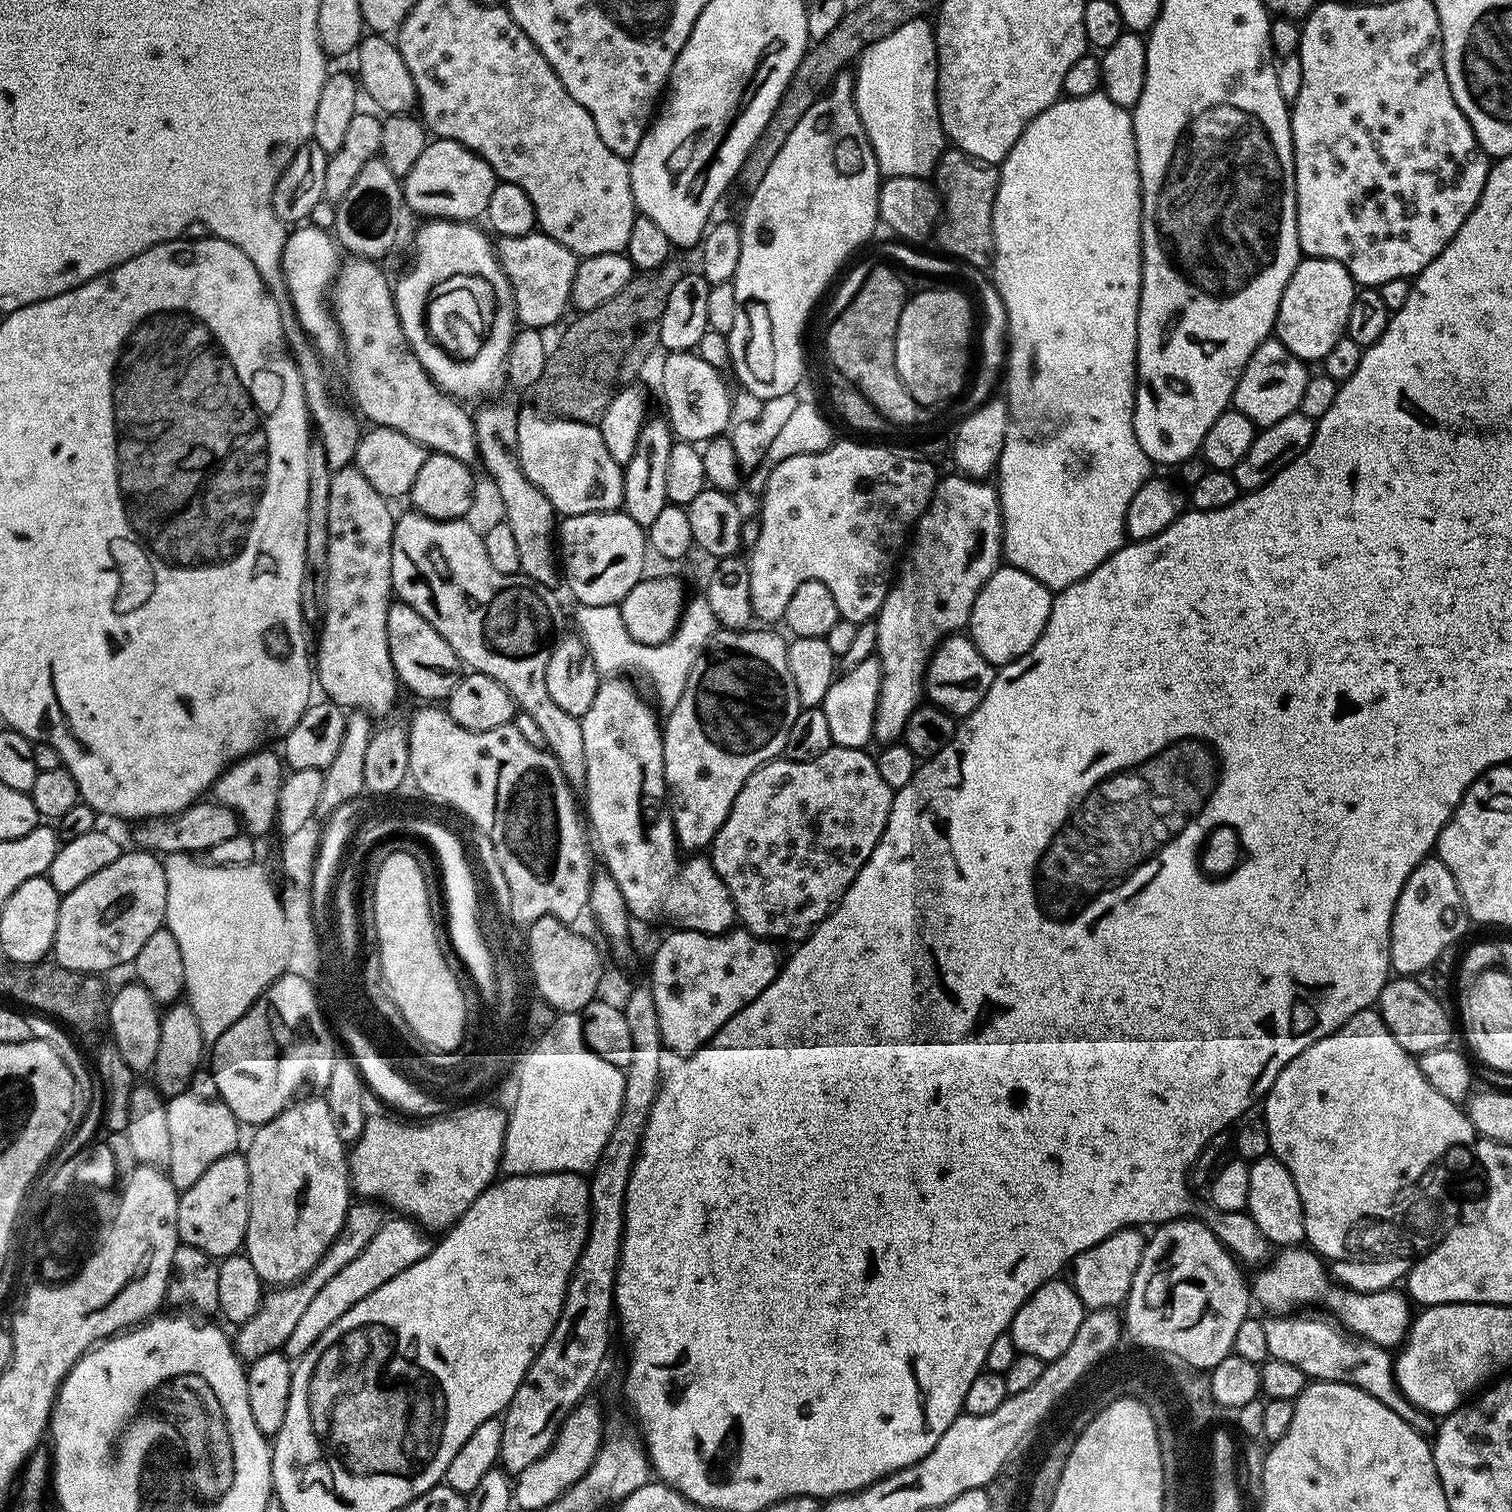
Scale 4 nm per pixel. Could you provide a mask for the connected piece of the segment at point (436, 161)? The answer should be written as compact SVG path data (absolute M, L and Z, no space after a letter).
M433 139L422 150L418 157L418 162L414 162L414 167L410 174L402 178L404 190L404 202L409 213L417 212L420 218L430 220L462 220L465 222L476 222L487 213L490 206L490 194L494 194L498 177L494 169L478 154L474 154L464 144L459 144L453 140Z

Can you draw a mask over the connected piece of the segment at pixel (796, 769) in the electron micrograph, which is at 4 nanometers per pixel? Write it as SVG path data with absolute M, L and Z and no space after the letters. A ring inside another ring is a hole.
M833 746L810 762L777 758L763 764L738 790L726 822L710 845L710 859L736 907L736 919L766 940L803 942L846 894L886 830L894 790L878 774L875 755L864 748Z

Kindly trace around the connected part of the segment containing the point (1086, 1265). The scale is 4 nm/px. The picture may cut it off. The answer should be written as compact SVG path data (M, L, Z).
M1122 1228L1110 1234L1110 1238L1102 1238L1090 1250L1082 1250L1073 1258L1070 1265L1070 1283L1085 1309L1098 1308L1119 1309L1127 1301L1130 1286L1134 1282L1134 1274L1138 1274L1138 1262L1142 1262L1142 1254L1146 1243L1145 1233L1136 1228Z

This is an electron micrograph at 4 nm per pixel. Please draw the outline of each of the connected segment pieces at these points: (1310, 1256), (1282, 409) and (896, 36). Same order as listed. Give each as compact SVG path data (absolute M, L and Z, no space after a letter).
M1288 1246L1280 1252L1271 1257L1259 1269L1260 1272L1256 1277L1251 1277L1250 1280L1250 1296L1253 1301L1256 1300L1265 1308L1265 1313L1268 1314L1292 1314L1300 1308L1303 1304L1325 1304L1331 1315L1347 1331L1351 1332L1353 1336L1361 1336L1363 1340L1374 1342L1379 1348L1387 1348L1389 1350L1395 1349L1404 1343L1409 1332L1409 1325L1413 1321L1414 1312L1408 1309L1410 1300L1403 1291L1392 1292L1393 1290L1385 1290L1382 1292L1353 1292L1351 1288L1342 1288L1335 1283L1330 1275L1329 1269L1326 1267L1325 1261L1317 1256L1311 1248L1307 1246Z
M1269 338L1250 354L1250 362L1242 370L1242 378L1238 378L1238 386L1232 395L1231 407L1235 411L1246 414L1257 429L1274 426L1274 422L1282 422L1290 413L1297 411L1302 402L1302 390L1306 390L1306 382L1310 375L1309 365L1300 360L1284 343Z
M927 19L911 20L865 48L858 57L860 69L854 75L854 99L868 135L881 177L928 178L946 150L944 127L936 105L936 34Z

